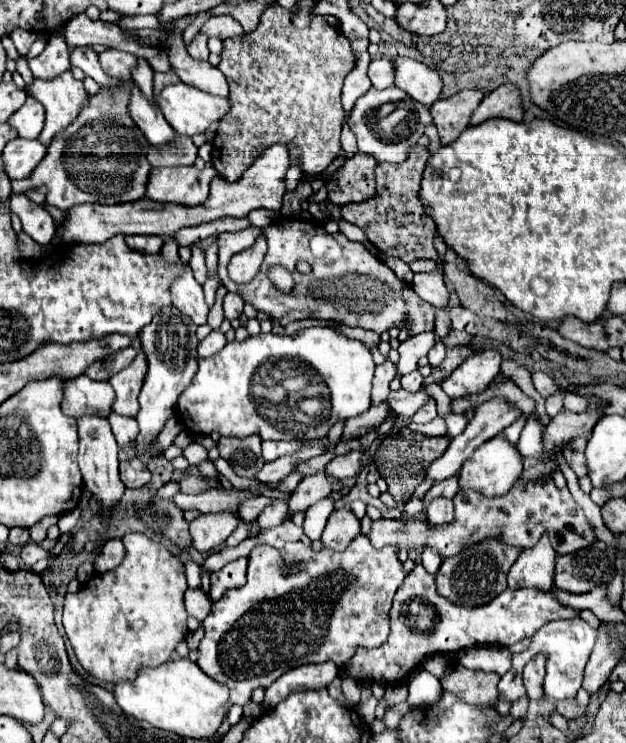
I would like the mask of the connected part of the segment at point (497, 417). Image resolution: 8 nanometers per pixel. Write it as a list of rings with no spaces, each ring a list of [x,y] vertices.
[[[495,397],[495,399],[491,399],[491,401],[483,403],[483,405],[479,405],[479,407],[475,409],[475,417],[467,423],[465,431],[463,431],[461,435],[457,435],[455,439],[451,439],[451,445],[447,447],[447,453],[443,453],[443,457],[439,457],[439,461],[433,461],[433,463],[429,465],[429,469],[427,469],[427,473],[425,473],[425,479],[431,479],[433,483],[439,483],[439,481],[443,481],[443,479],[453,477],[453,475],[461,469],[463,461],[469,459],[469,457],[473,455],[473,451],[475,451],[481,443],[485,443],[485,441],[493,439],[495,435],[499,435],[499,433],[501,433],[505,427],[509,427],[519,415],[521,415],[521,411],[515,409],[515,407],[511,407],[503,397]]]

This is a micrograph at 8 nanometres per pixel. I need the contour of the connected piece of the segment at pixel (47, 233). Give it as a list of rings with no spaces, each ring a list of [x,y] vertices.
[[[11,195],[11,211],[19,215],[23,231],[31,235],[39,245],[49,245],[53,241],[55,221],[43,205],[37,205],[23,195]]]

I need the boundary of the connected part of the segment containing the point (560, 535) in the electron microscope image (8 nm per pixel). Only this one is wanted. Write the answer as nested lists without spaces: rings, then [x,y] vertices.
[[[547,479],[545,485],[541,483],[517,483],[511,491],[503,497],[483,497],[473,489],[463,489],[453,497],[455,503],[455,521],[451,525],[431,527],[423,519],[379,519],[373,521],[369,531],[369,541],[375,549],[385,545],[395,545],[399,549],[419,549],[419,547],[435,547],[439,549],[441,557],[457,555],[463,547],[479,543],[487,537],[497,537],[499,541],[515,547],[533,547],[535,541],[543,533],[549,533],[551,545],[559,555],[573,553],[593,543],[595,535],[589,521],[583,515],[583,509],[573,501],[569,489],[557,489],[553,479]]]

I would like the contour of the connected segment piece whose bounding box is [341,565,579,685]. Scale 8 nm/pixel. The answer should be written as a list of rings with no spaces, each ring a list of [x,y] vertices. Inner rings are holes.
[[[415,565],[415,569],[407,575],[405,583],[399,587],[393,599],[393,607],[389,613],[391,621],[391,633],[389,639],[375,649],[363,649],[359,647],[351,661],[343,663],[343,671],[349,673],[353,679],[363,681],[363,683],[381,683],[381,685],[393,685],[399,681],[405,681],[413,669],[417,669],[423,659],[435,653],[453,653],[459,649],[475,647],[475,645],[513,645],[525,637],[535,635],[545,623],[555,621],[555,619],[571,619],[577,617],[579,613],[561,605],[549,591],[539,591],[539,589],[505,589],[501,595],[497,595],[491,603],[477,607],[477,609],[467,609],[461,605],[455,605],[441,597],[435,589],[435,577],[425,571],[423,565]],[[411,599],[421,599],[429,603],[435,613],[437,621],[429,633],[411,629],[407,623],[401,619],[401,607],[409,603]],[[379,655],[395,655],[395,657],[379,657]]]

